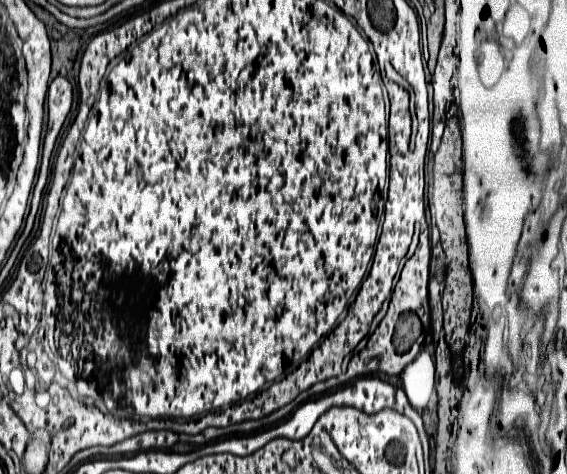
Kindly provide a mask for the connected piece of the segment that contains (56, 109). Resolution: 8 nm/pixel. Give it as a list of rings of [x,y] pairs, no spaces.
[[[62,76],[54,78],[48,88],[48,132],[44,140],[44,150],[54,150],[54,142],[64,126],[66,116],[72,110],[72,100],[74,100],[72,84]]]

